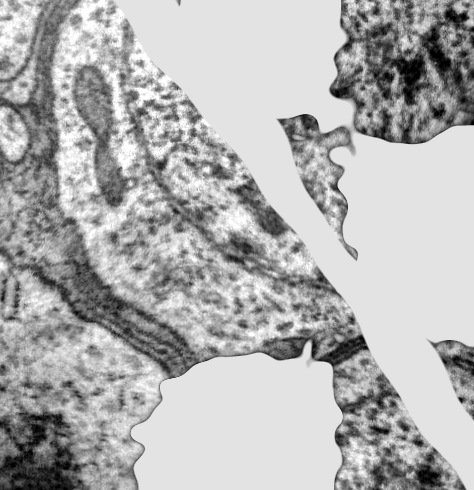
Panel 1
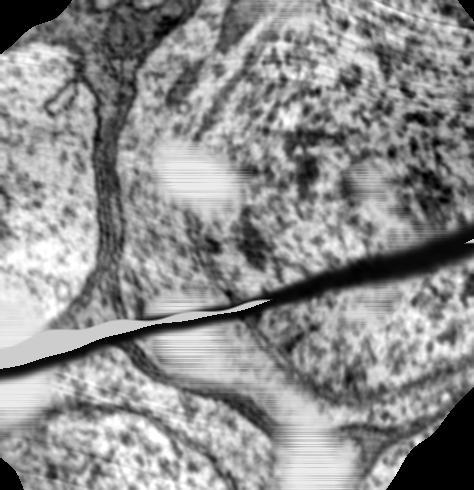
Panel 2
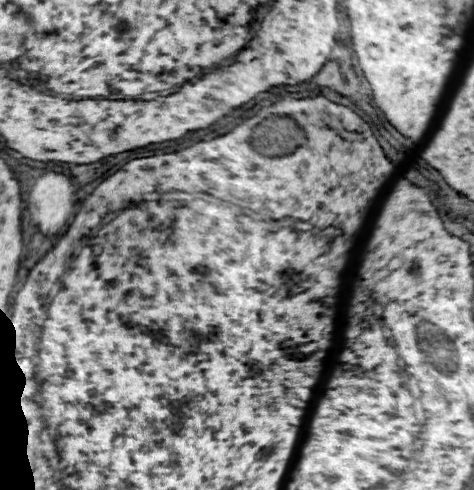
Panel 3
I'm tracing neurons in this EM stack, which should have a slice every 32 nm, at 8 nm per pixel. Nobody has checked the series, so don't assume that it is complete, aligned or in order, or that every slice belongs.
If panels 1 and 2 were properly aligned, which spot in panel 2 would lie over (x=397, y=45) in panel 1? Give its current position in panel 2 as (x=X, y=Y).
(x=444, y=215)

